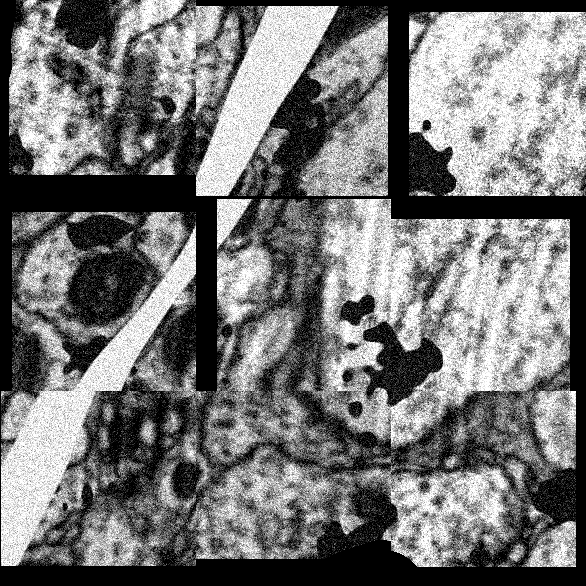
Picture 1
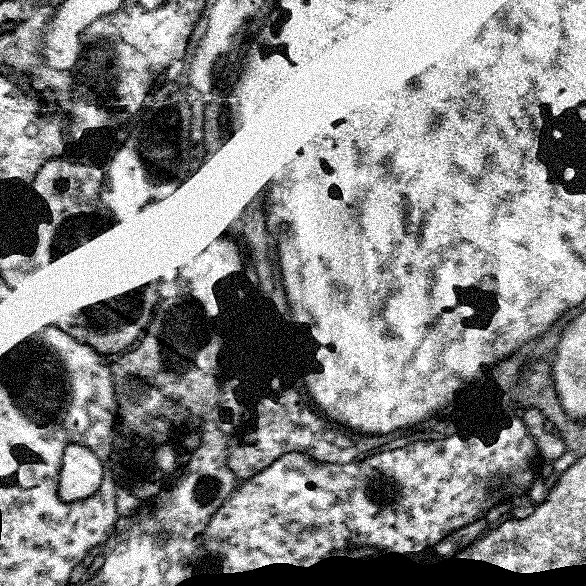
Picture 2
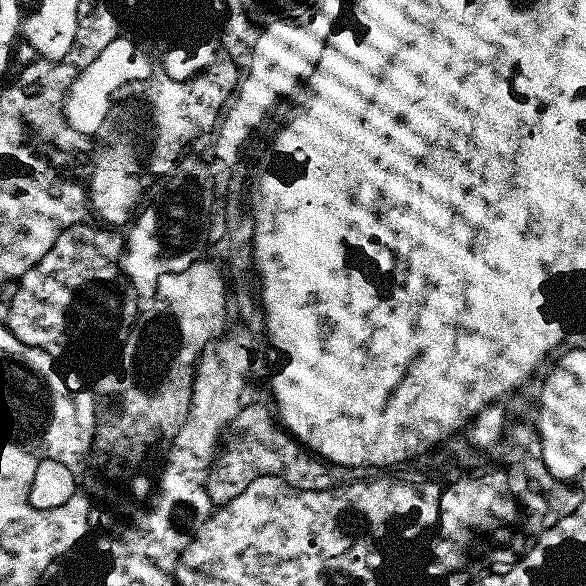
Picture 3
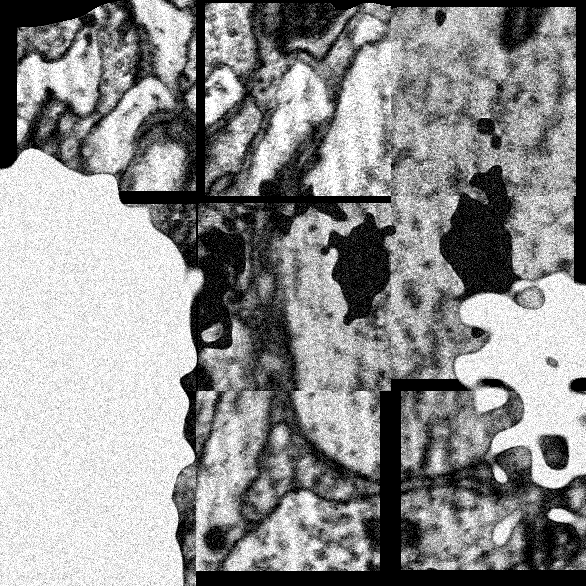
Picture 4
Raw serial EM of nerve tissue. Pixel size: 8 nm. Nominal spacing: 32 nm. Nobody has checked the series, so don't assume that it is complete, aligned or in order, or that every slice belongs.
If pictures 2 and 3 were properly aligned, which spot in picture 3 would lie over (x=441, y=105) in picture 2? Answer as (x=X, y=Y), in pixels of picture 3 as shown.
(x=432, y=135)

